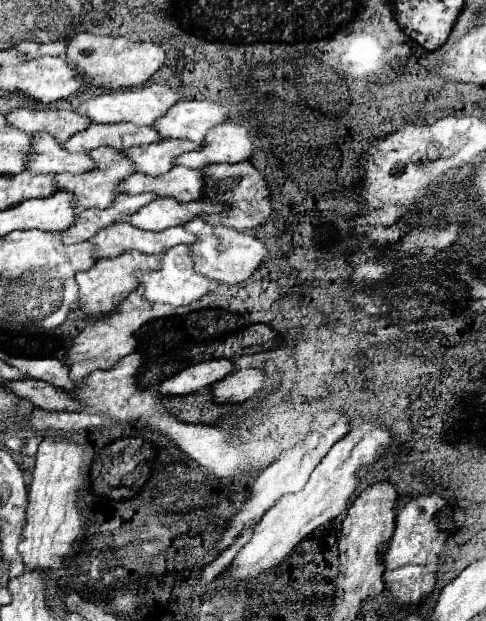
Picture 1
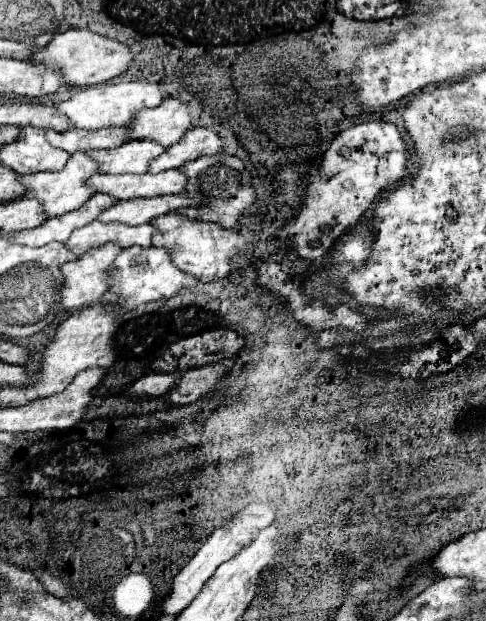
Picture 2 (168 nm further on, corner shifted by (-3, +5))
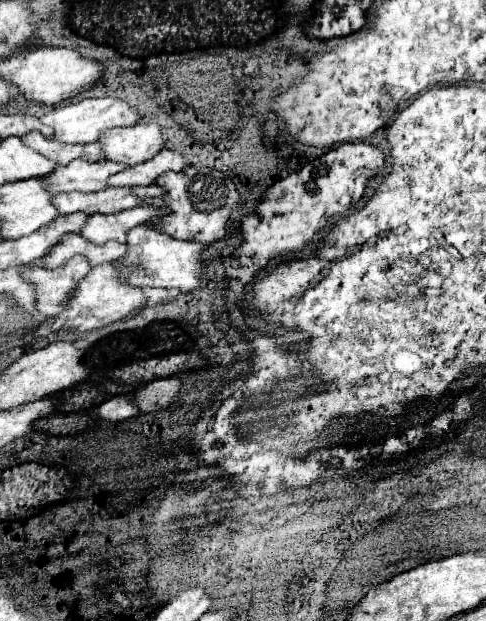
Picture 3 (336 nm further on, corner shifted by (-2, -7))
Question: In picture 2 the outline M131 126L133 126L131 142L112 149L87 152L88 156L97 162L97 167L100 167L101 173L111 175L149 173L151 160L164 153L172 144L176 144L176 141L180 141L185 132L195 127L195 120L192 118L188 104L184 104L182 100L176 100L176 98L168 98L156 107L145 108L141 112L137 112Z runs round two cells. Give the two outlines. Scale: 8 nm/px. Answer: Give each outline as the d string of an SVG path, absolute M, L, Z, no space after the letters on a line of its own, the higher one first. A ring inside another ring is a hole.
M168 98L160 105L137 112L133 126L133 139L152 140L168 149L180 141L185 132L195 127L188 104Z
M132 139L112 149L90 150L87 152L97 162L101 173L111 175L147 174L151 160L167 150L162 144L152 140Z

